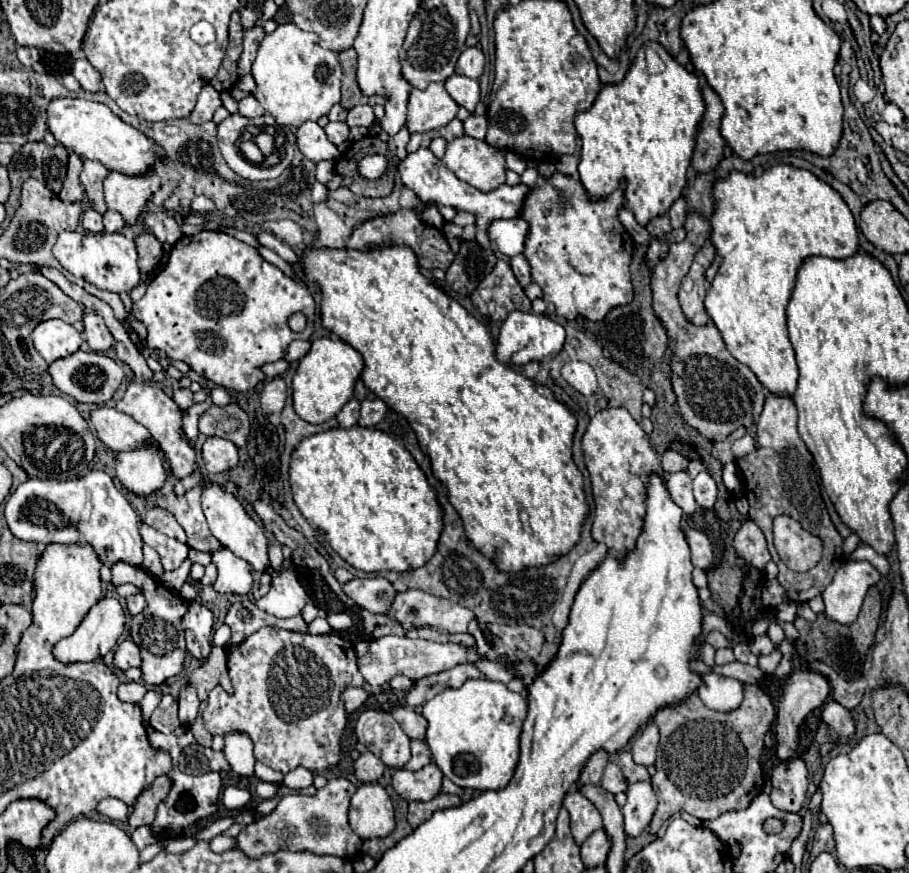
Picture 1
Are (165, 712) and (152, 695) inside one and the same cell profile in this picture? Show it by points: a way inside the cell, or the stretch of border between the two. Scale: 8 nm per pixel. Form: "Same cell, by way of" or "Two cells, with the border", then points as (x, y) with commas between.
Two cells, with the border (149, 724), (151, 716), (153, 715), (155, 708), (157, 708), (157, 706), (160, 704), (163, 694)

